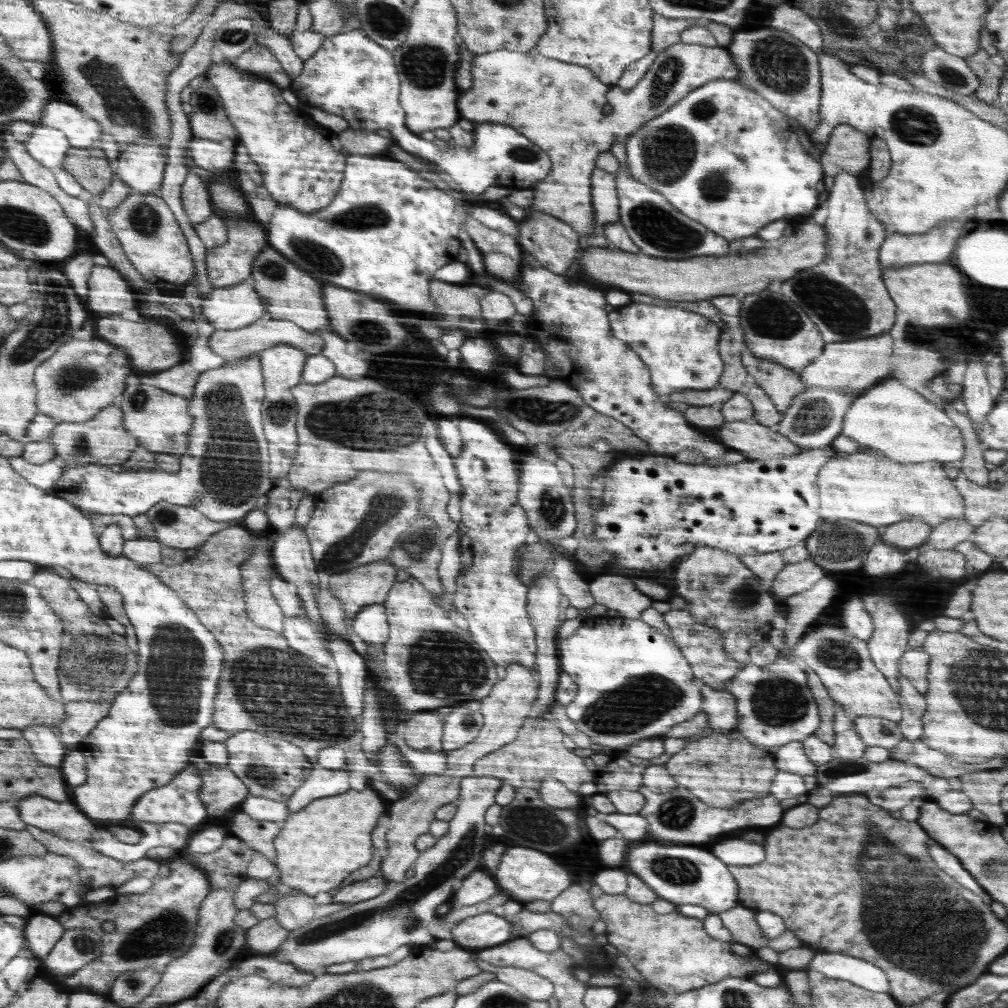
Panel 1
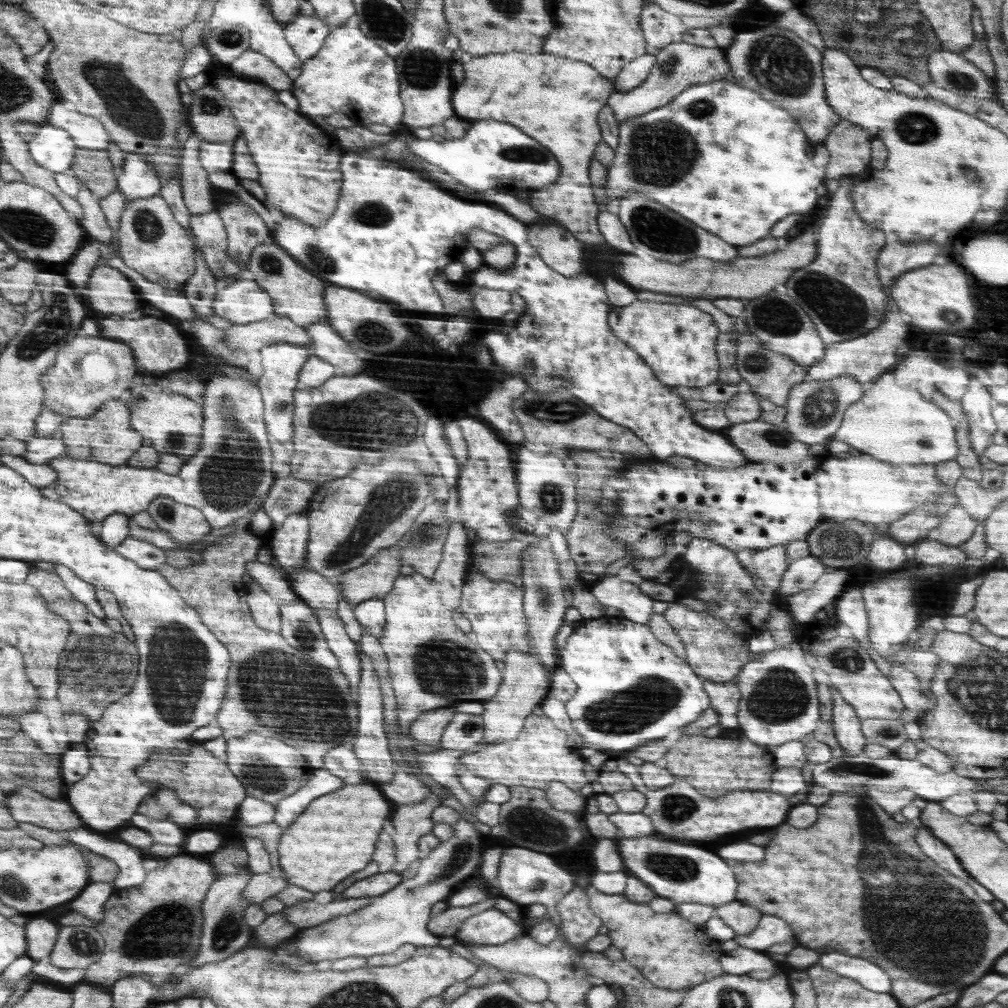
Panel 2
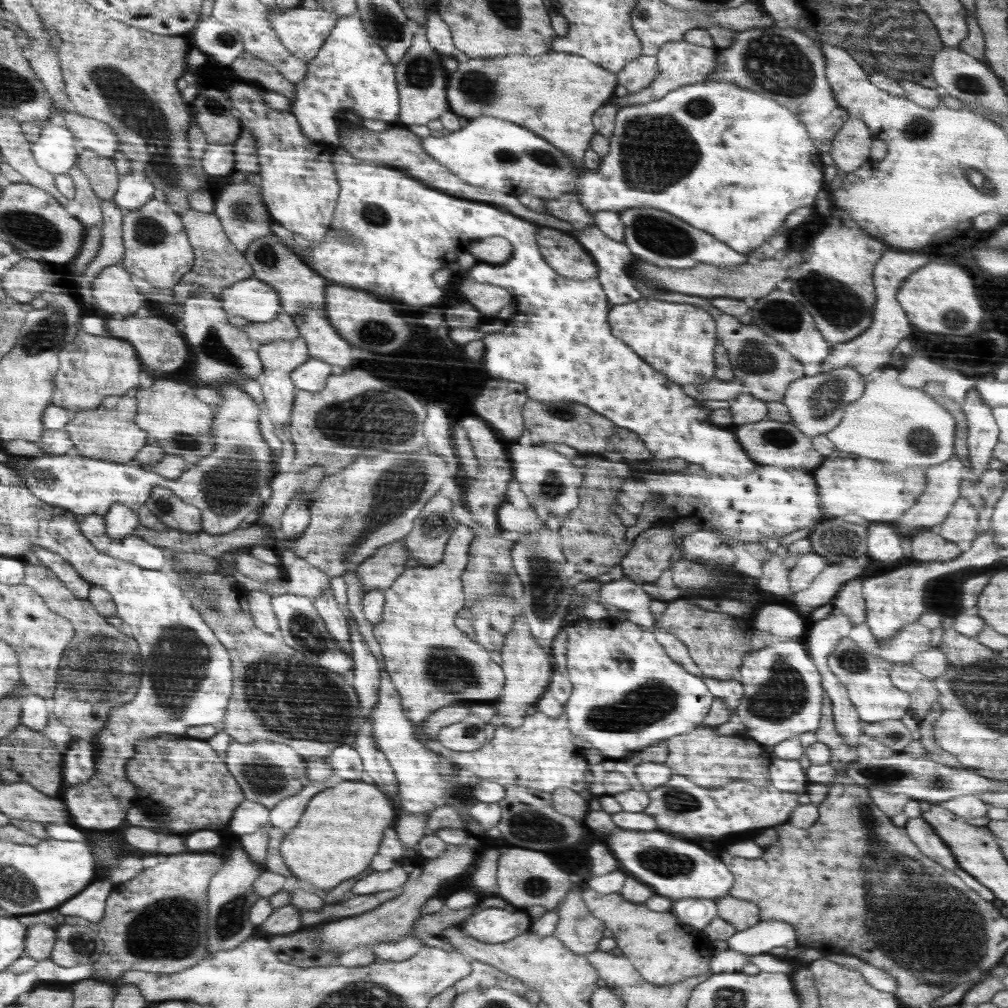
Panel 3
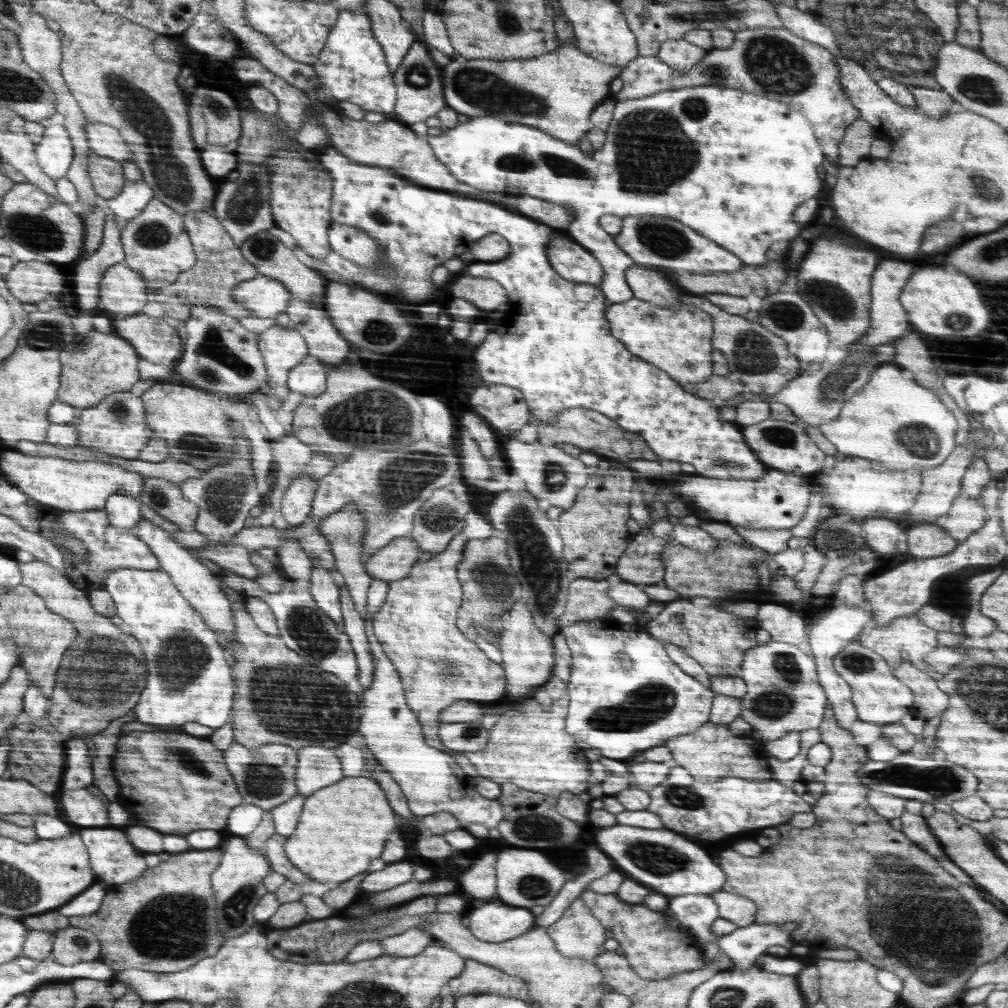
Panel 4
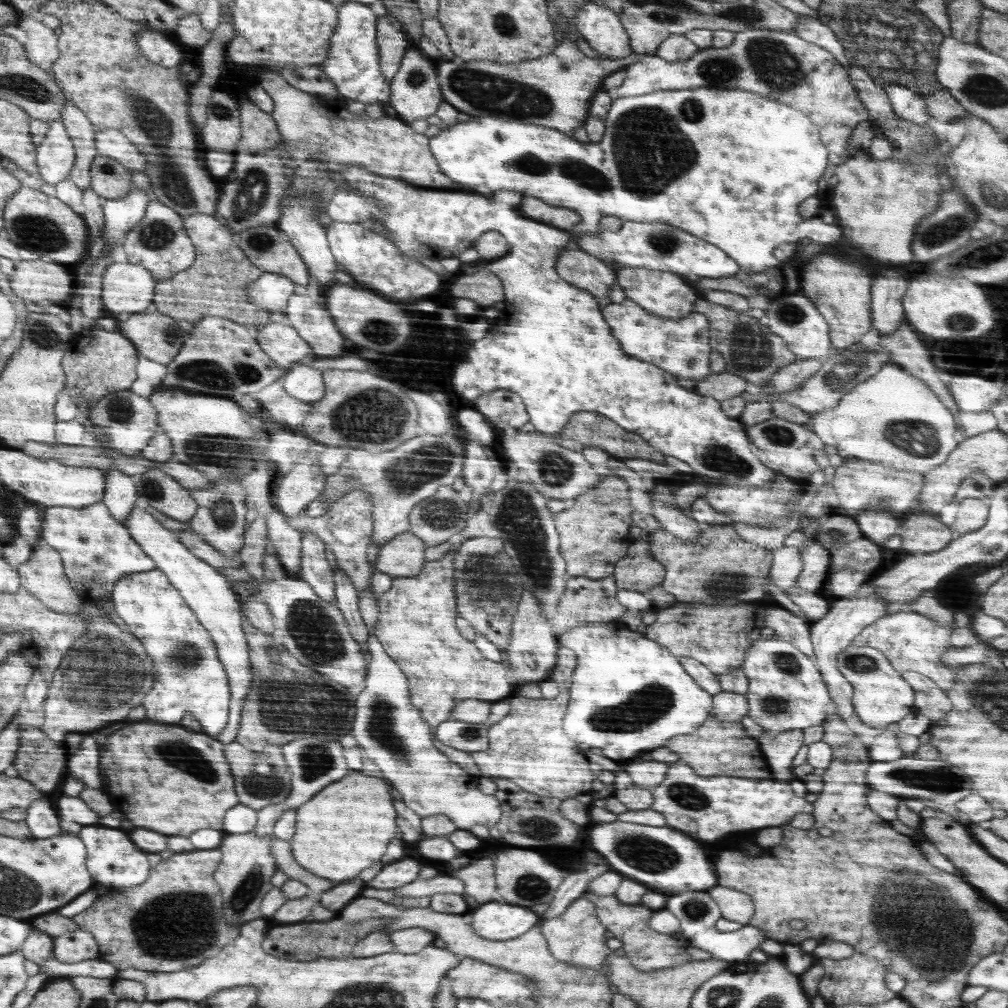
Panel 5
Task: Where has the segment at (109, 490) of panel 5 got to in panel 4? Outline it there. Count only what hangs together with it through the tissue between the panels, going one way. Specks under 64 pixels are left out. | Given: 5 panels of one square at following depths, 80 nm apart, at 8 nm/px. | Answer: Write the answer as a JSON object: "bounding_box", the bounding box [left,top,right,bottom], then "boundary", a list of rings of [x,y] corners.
{"bounding_box":[105,491,142,531],"boundary":[[[116,491],[109,496],[105,511],[109,523],[119,531],[134,531],[135,524],[141,519],[142,502],[129,494]]]}

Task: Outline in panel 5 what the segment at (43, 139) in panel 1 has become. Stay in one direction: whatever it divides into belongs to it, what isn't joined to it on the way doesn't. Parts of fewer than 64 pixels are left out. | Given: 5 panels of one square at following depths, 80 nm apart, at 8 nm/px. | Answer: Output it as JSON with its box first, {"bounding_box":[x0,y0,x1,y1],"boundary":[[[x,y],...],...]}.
{"bounding_box":[37,120,75,186],"boundary":[[[59,120],[49,122],[49,132],[37,148],[37,164],[41,179],[55,186],[69,178],[75,161],[75,148],[66,127]]]}

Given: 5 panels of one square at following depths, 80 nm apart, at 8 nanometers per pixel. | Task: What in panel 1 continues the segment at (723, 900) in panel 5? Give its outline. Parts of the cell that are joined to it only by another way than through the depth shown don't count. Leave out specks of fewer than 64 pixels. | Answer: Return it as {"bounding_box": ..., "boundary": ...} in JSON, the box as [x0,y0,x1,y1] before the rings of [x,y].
{"bounding_box":[719,905,770,951],"boundary":[[[736,905],[719,915],[723,926],[732,934],[732,942],[745,944],[753,951],[768,946],[770,940],[764,938],[764,931],[756,923],[756,914],[749,908]]]}

